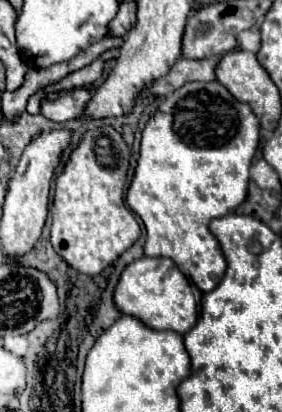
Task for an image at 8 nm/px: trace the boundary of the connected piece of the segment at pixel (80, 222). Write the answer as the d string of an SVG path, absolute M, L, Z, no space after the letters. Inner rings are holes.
M112 126L88 130L56 178L52 200L52 246L78 272L96 276L140 238L140 224L124 204L130 148Z

